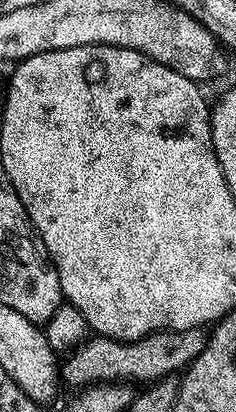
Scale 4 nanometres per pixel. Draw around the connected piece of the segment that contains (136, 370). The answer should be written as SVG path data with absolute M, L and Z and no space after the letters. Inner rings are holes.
M204 328L181 329L180 331L152 331L144 339L134 339L128 343L122 343L119 339L104 339L102 337L91 337L80 343L66 356L67 359L61 363L61 379L75 389L88 389L104 383L115 383L118 385L146 385L156 383L159 379L166 379L182 372L191 364L205 349L207 335Z

